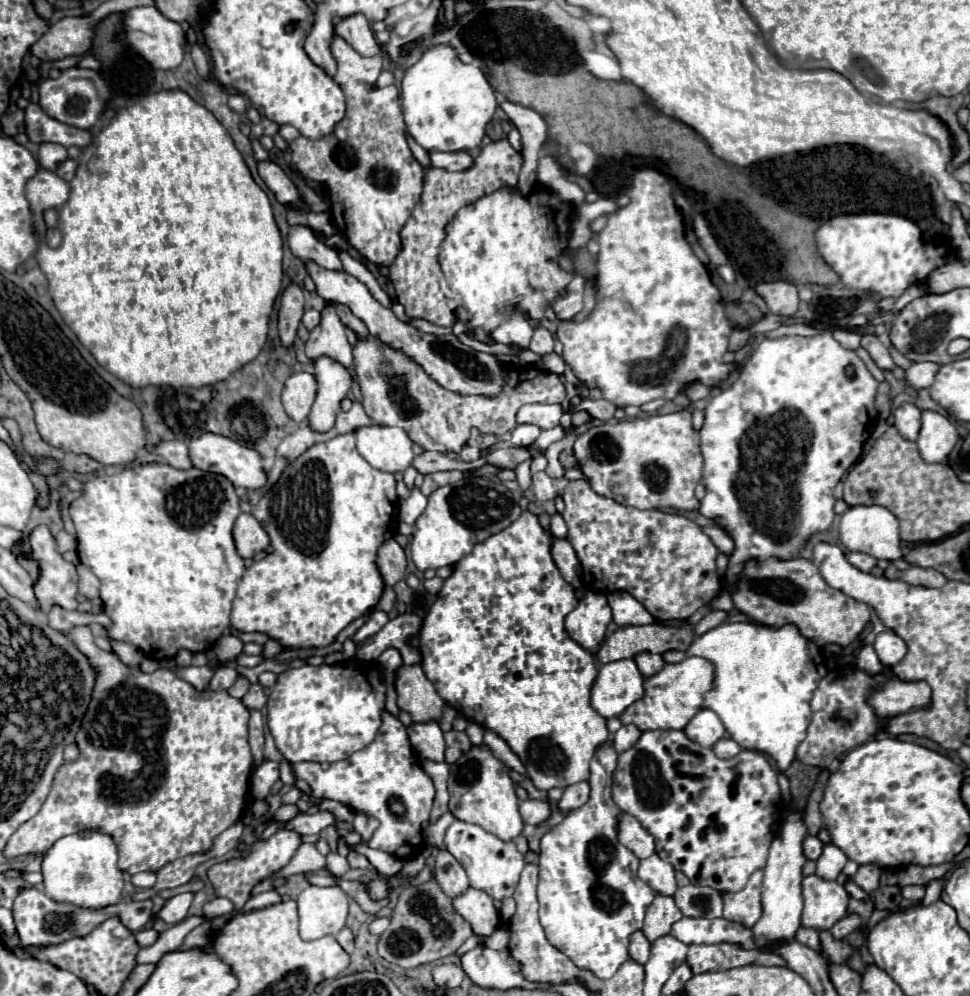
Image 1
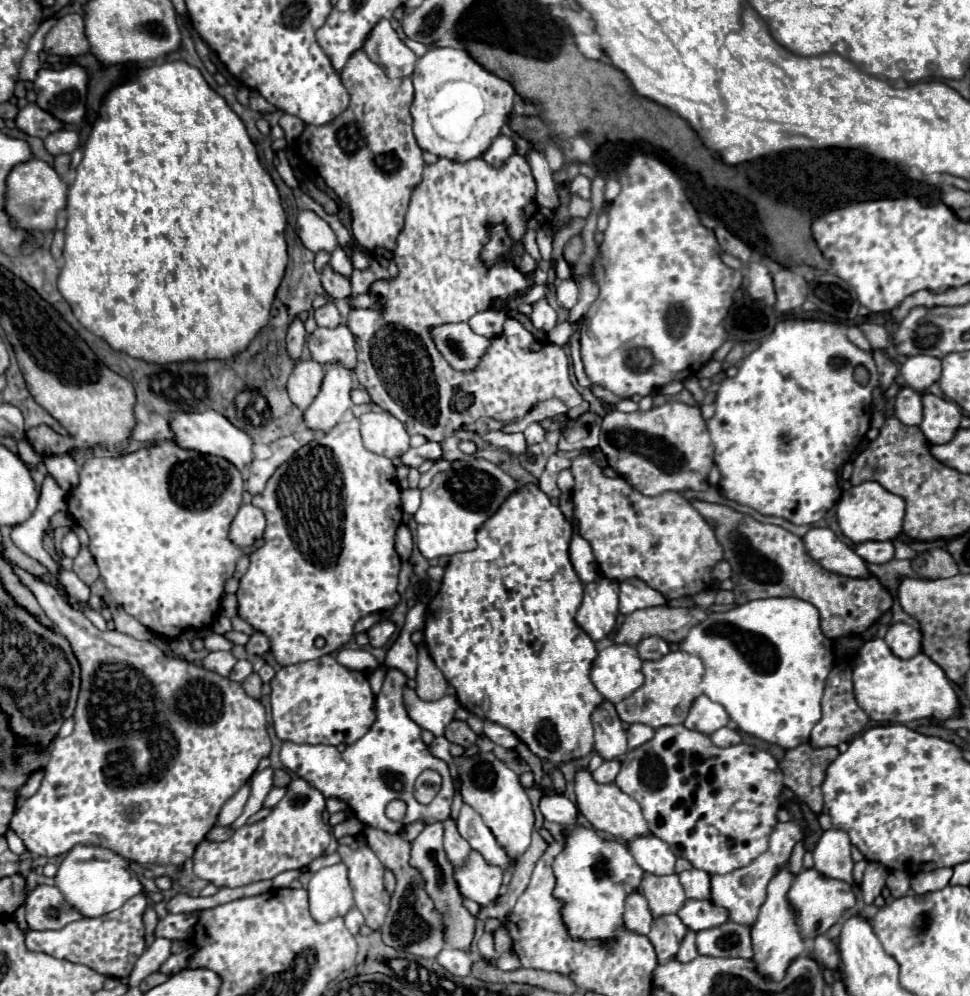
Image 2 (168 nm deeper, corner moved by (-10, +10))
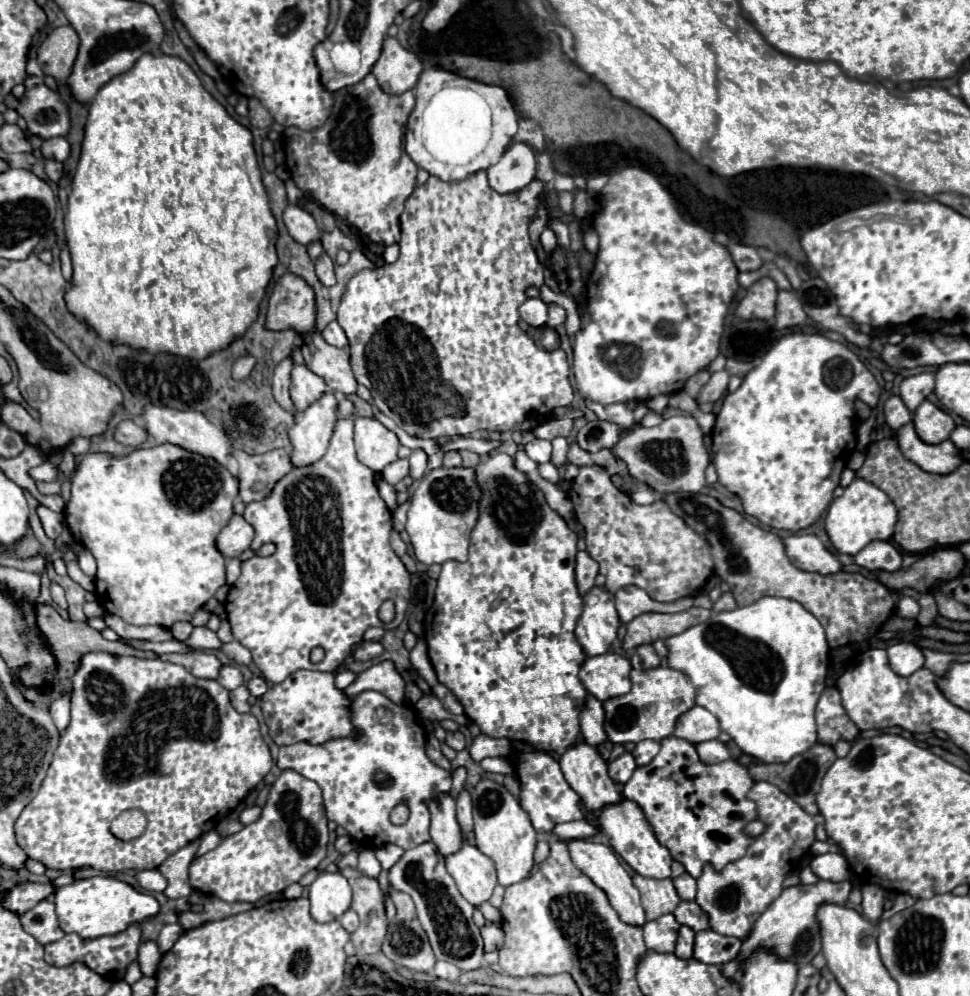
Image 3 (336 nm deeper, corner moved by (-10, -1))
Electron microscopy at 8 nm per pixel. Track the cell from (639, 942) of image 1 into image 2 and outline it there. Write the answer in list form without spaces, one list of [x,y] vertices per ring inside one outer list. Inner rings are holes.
[[[632,893],[628,897],[628,909],[624,911],[624,923],[630,931],[638,935],[648,935],[652,929],[652,915],[642,893]]]

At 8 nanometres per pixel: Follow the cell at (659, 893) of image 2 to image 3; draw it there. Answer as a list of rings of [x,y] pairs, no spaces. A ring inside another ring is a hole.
[[[634,874],[632,880],[640,892],[646,920],[656,920],[668,912],[674,912],[676,904],[680,904],[680,898],[678,898],[676,888],[670,878],[656,880],[656,878],[646,878],[646,876]]]

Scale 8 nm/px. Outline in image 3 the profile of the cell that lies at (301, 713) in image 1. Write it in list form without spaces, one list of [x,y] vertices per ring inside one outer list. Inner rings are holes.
[[[296,670],[284,682],[268,688],[260,698],[260,708],[270,736],[278,746],[290,746],[302,740],[322,744],[330,738],[348,736],[354,730],[350,720],[350,700],[334,686],[334,674],[330,672]]]

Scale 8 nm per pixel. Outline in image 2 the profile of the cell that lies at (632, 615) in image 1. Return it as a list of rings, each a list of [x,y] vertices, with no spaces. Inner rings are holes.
[[[628,579],[620,583],[620,613],[628,615],[638,609],[648,609],[648,607],[658,607],[664,605],[666,599],[662,593],[656,589],[648,587],[640,579]]]

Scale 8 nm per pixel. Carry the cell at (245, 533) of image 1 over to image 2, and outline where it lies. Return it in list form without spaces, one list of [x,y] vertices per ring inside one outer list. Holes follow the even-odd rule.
[[[242,505],[232,521],[230,539],[238,547],[250,547],[258,539],[262,539],[264,529],[266,529],[266,517],[264,517],[262,509],[254,507],[254,505]]]

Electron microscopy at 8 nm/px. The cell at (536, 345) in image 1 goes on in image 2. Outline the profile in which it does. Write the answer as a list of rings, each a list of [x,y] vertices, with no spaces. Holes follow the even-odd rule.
[[[540,299],[532,307],[534,307],[534,311],[532,311],[530,319],[532,319],[534,327],[538,331],[544,331],[544,333],[548,333],[550,329],[554,329],[554,325],[556,325],[556,311],[550,307],[548,301]]]

